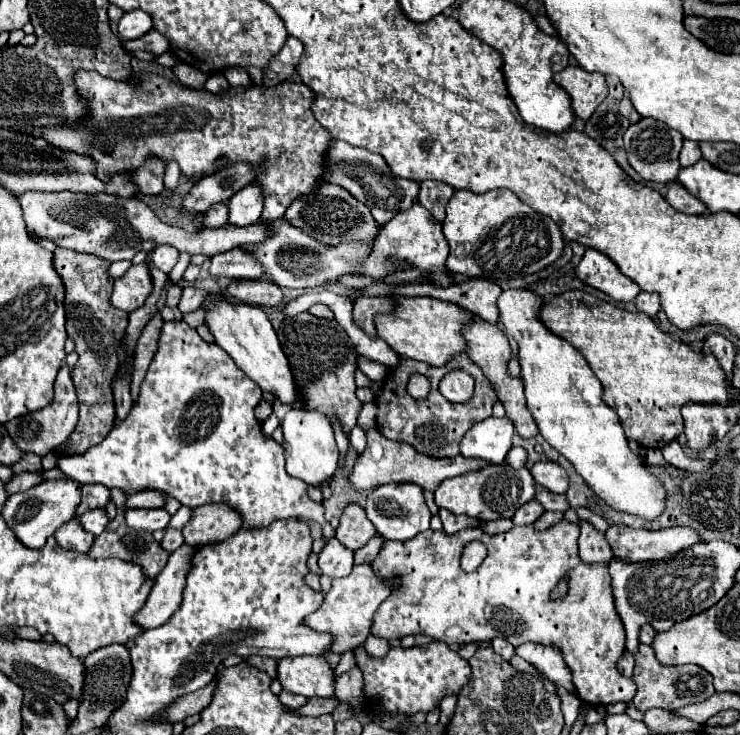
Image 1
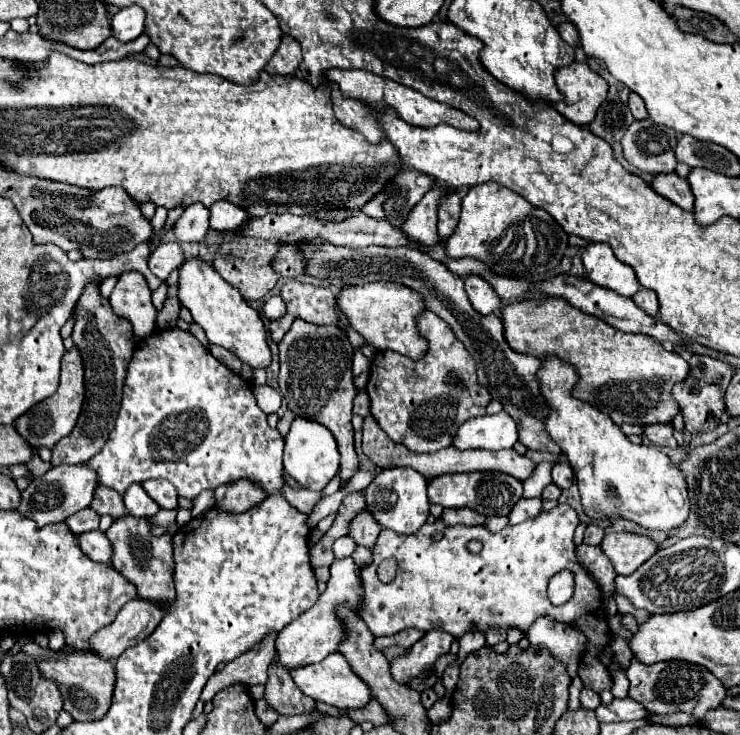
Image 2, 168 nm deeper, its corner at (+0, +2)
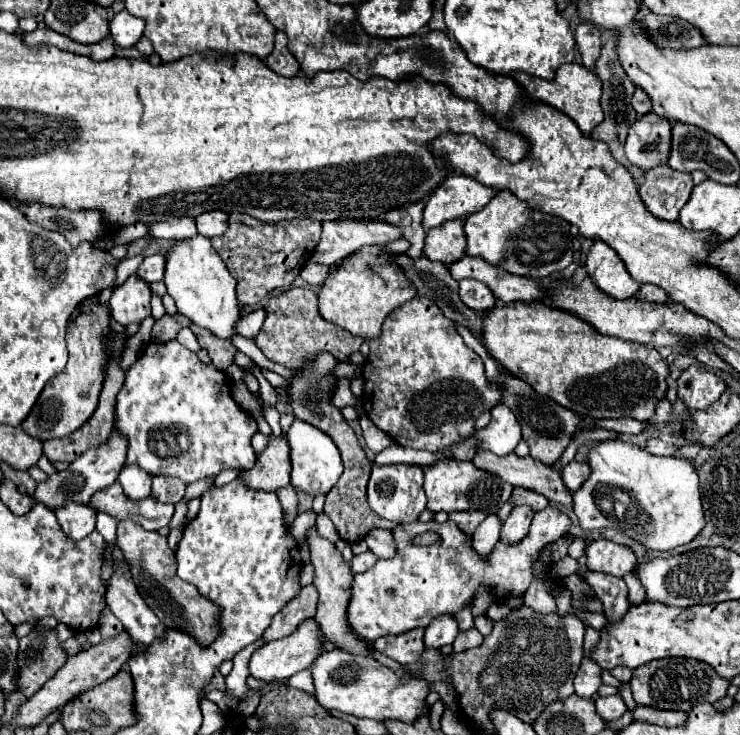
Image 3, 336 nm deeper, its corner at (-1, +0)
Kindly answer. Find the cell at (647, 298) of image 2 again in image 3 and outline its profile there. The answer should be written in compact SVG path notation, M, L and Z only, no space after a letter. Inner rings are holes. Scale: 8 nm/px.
M640 285L640 291L636 293L638 301L646 301L646 303L656 303L656 305L664 305L668 301L668 295L664 295L664 291L660 291L660 287L652 287L652 285Z

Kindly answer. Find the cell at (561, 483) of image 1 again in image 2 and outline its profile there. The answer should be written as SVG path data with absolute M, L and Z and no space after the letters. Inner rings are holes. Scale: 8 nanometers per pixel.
M557 463L553 467L553 483L561 489L569 489L573 485L573 479L575 479L575 473L571 469L571 465L567 463Z

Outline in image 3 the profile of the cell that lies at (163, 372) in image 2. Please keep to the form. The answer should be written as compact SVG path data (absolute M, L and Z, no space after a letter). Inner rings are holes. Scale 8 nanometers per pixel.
M176 339L166 343L148 343L138 361L126 371L126 381L116 401L116 429L128 441L128 457L124 465L136 465L148 475L178 477L186 485L206 477L216 477L226 469L252 469L256 451L252 449L252 435L258 433L258 423L232 397L232 381L212 363L206 365L198 355Z

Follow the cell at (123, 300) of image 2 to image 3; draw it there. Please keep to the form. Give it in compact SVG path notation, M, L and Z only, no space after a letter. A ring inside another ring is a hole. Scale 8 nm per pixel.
M130 275L122 285L118 285L110 297L112 317L120 325L142 323L150 315L150 285L140 277Z

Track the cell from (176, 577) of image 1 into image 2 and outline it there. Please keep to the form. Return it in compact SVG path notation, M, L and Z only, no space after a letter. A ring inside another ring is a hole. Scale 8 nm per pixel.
M133 599L117 613L111 625L99 629L95 637L91 637L91 649L87 651L103 659L117 659L125 649L147 639L147 635L155 631L163 615L165 611L161 609L161 605Z

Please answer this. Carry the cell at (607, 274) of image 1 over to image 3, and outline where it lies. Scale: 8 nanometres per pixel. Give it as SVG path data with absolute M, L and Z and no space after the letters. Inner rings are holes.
M596 241L586 257L590 279L614 299L630 299L638 291L638 283L630 277L622 259L602 241Z

